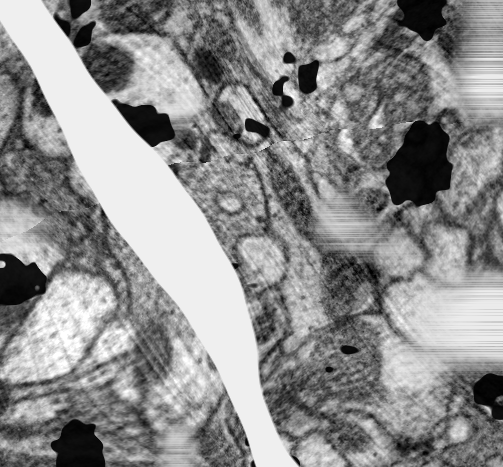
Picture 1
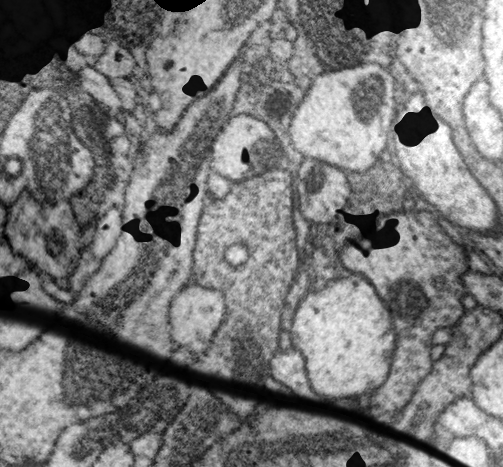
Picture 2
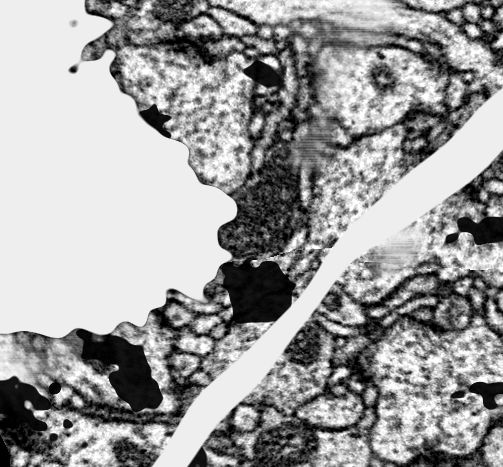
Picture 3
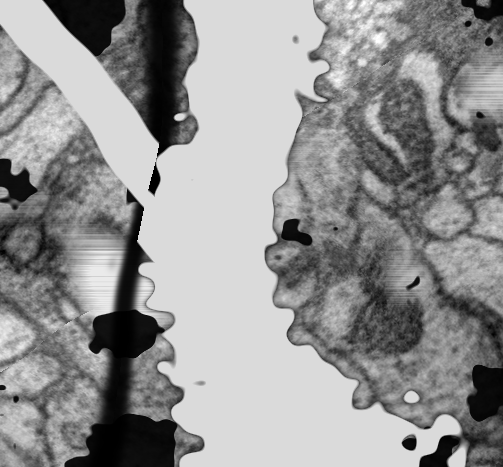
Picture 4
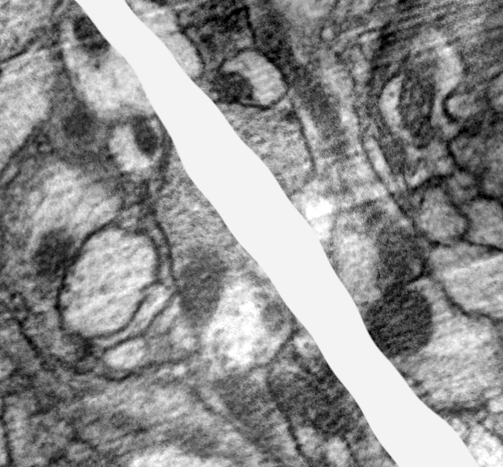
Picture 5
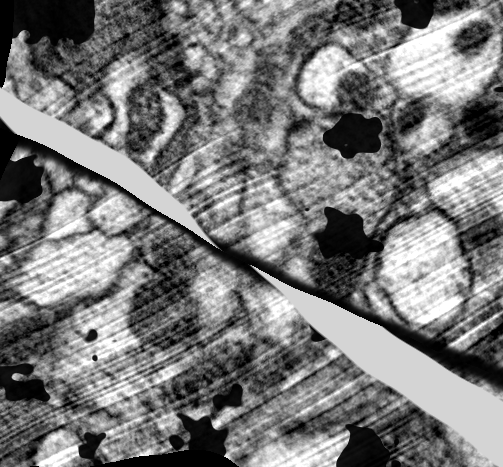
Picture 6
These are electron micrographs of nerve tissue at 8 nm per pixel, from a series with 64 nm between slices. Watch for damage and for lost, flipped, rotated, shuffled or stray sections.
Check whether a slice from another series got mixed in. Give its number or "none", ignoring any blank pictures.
3

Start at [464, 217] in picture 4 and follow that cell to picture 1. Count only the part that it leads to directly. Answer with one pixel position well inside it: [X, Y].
[396, 256]

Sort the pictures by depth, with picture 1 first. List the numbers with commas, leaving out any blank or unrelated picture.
1, 2, 5, 6, 4

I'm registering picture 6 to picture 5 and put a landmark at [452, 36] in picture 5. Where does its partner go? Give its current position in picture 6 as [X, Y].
[110, 49]

